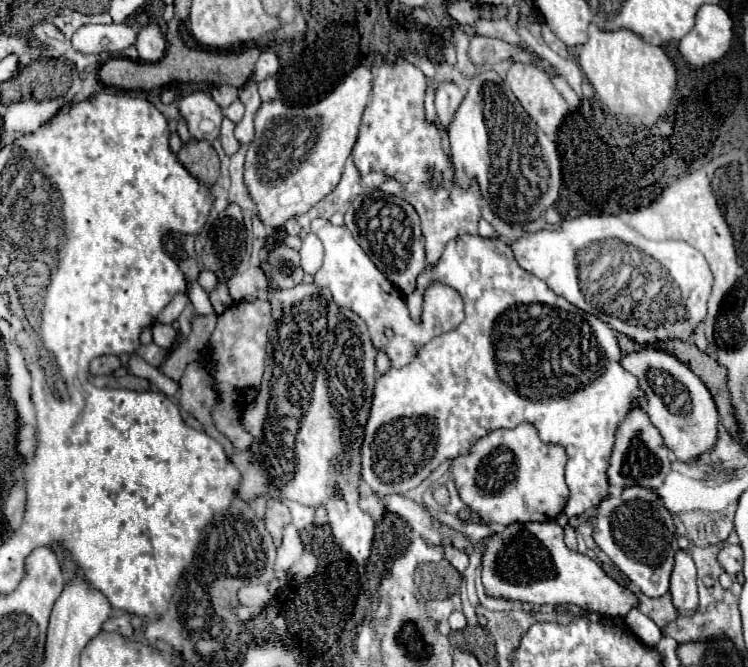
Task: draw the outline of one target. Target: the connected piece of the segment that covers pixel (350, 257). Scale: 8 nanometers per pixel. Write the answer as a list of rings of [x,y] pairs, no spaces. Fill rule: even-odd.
[[[314,219],[312,231],[320,237],[320,241],[324,245],[324,265],[314,275],[314,283],[318,287],[330,289],[332,299],[338,307],[350,309],[366,321],[374,349],[384,351],[388,355],[392,367],[404,367],[404,365],[412,363],[416,359],[420,347],[424,347],[430,339],[438,337],[440,333],[456,329],[460,325],[460,321],[464,319],[464,305],[462,305],[460,295],[446,295],[444,303],[440,305],[442,307],[440,321],[422,321],[422,325],[416,325],[410,319],[402,291],[398,287],[394,287],[384,277],[384,273],[372,263],[372,259],[364,253],[364,249],[356,243],[356,239],[352,239],[352,233],[348,231],[346,225],[336,227],[328,219]],[[386,327],[390,327],[394,331],[392,339],[384,337]]]

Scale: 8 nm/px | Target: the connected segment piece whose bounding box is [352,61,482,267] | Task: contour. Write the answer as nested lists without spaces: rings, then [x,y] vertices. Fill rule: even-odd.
[[[408,61],[394,65],[382,63],[372,69],[372,103],[366,107],[358,141],[352,157],[362,175],[370,171],[384,171],[392,179],[404,183],[406,201],[418,211],[422,219],[422,233],[426,239],[426,261],[434,267],[448,241],[460,235],[476,235],[480,219],[478,187],[462,191],[454,181],[454,169],[442,151],[440,131],[424,121],[424,73]]]

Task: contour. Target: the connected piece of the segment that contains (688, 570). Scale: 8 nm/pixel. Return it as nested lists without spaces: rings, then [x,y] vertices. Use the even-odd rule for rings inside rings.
[[[676,549],[674,553],[674,573],[676,573],[676,589],[670,589],[672,601],[678,613],[692,613],[698,603],[696,593],[696,567],[688,551]]]

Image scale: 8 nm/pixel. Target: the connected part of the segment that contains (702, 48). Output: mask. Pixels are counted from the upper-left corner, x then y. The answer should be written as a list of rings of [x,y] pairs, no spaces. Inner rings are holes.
[[[702,5],[694,29],[680,41],[686,63],[704,67],[726,55],[732,45],[732,19],[720,5]]]

